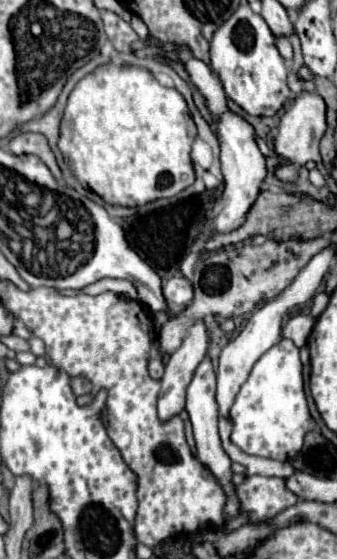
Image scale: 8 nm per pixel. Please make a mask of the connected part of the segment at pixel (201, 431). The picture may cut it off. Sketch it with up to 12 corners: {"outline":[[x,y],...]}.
{"outline":[[207,355],[187,387],[197,459],[227,493],[227,515],[239,503],[231,459],[217,431],[215,371]]}

